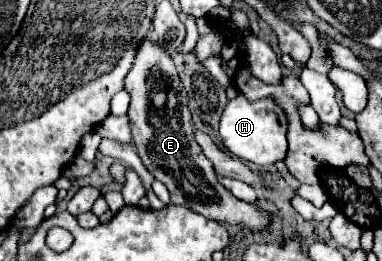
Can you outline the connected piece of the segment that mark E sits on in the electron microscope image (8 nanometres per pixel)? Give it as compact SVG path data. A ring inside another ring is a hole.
M149 41L139 47L135 65L125 81L125 89L131 93L127 117L133 131L133 145L137 147L137 153L153 179L161 181L169 189L173 205L189 207L207 219L225 221L231 225L239 223L253 231L269 225L267 213L259 211L255 205L231 197L231 193L219 185L215 171L211 171L211 163L207 163L207 157L203 157L203 151L195 145L195 127L187 107L187 91L179 81L171 57L161 47Z

